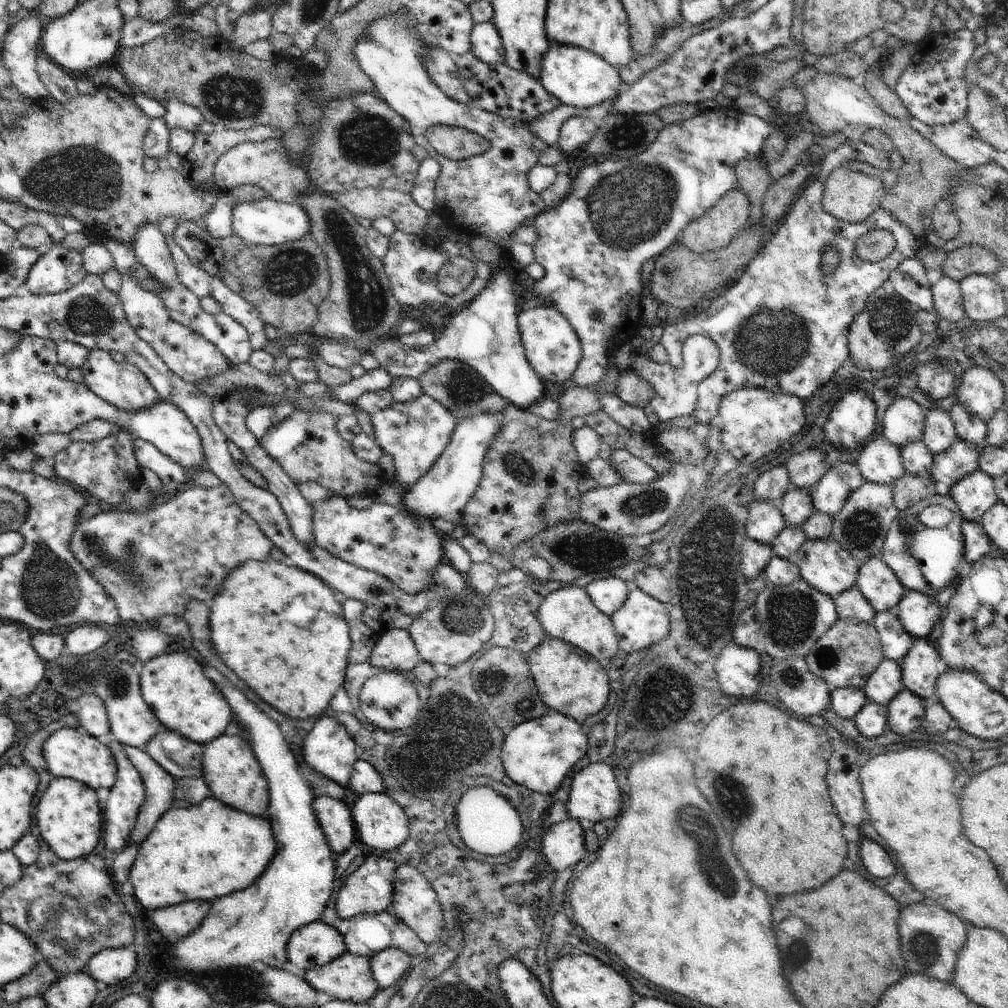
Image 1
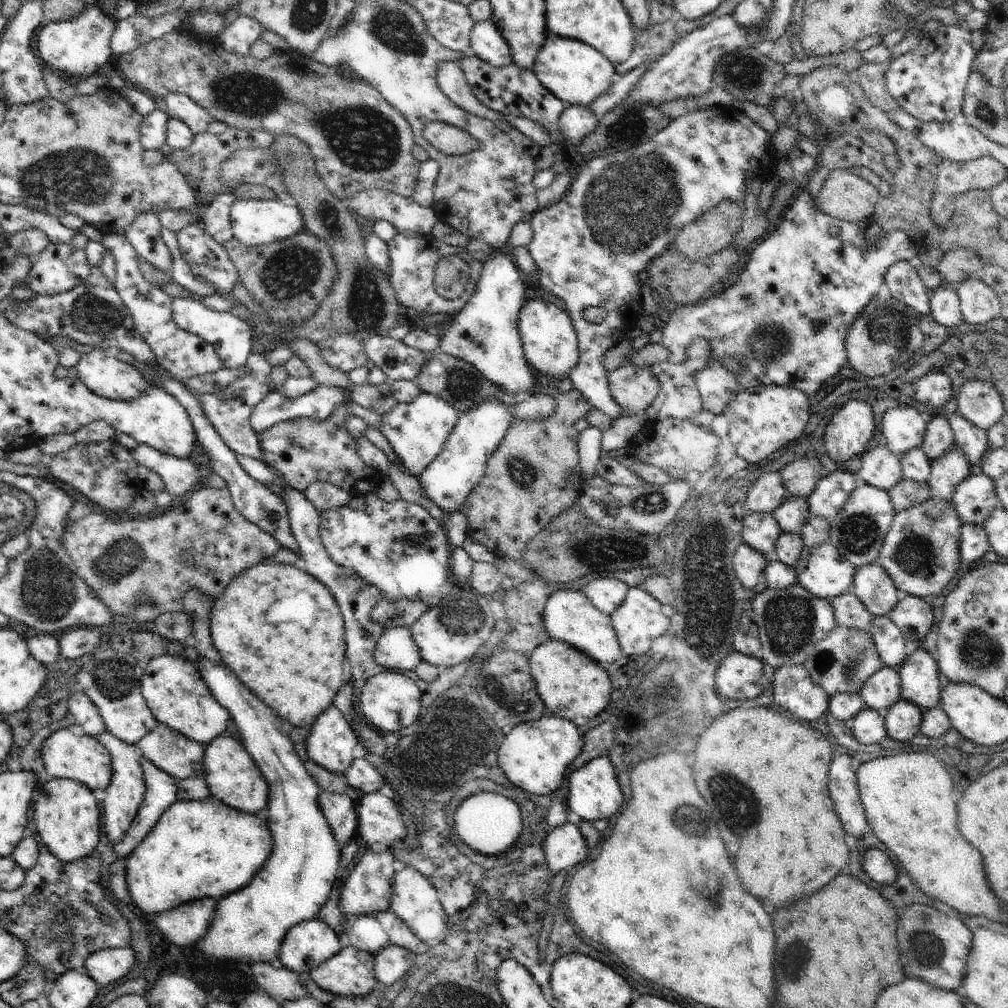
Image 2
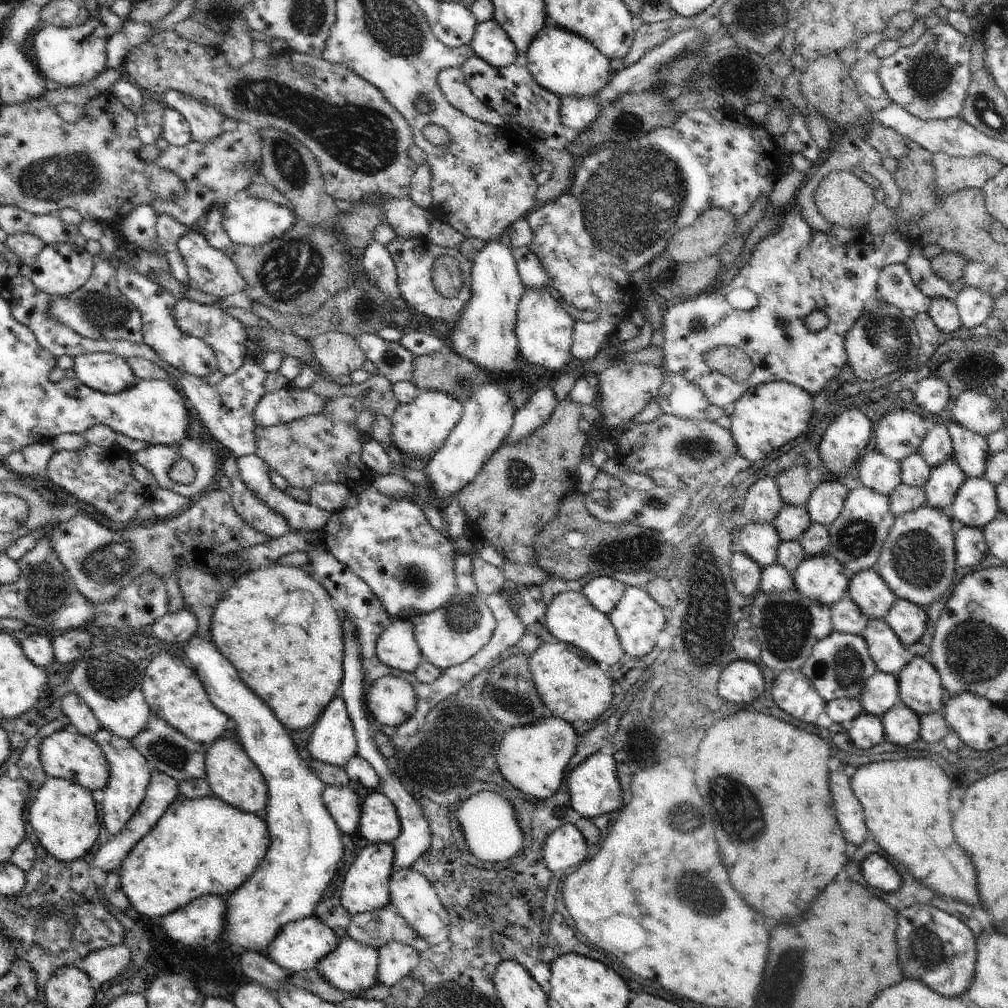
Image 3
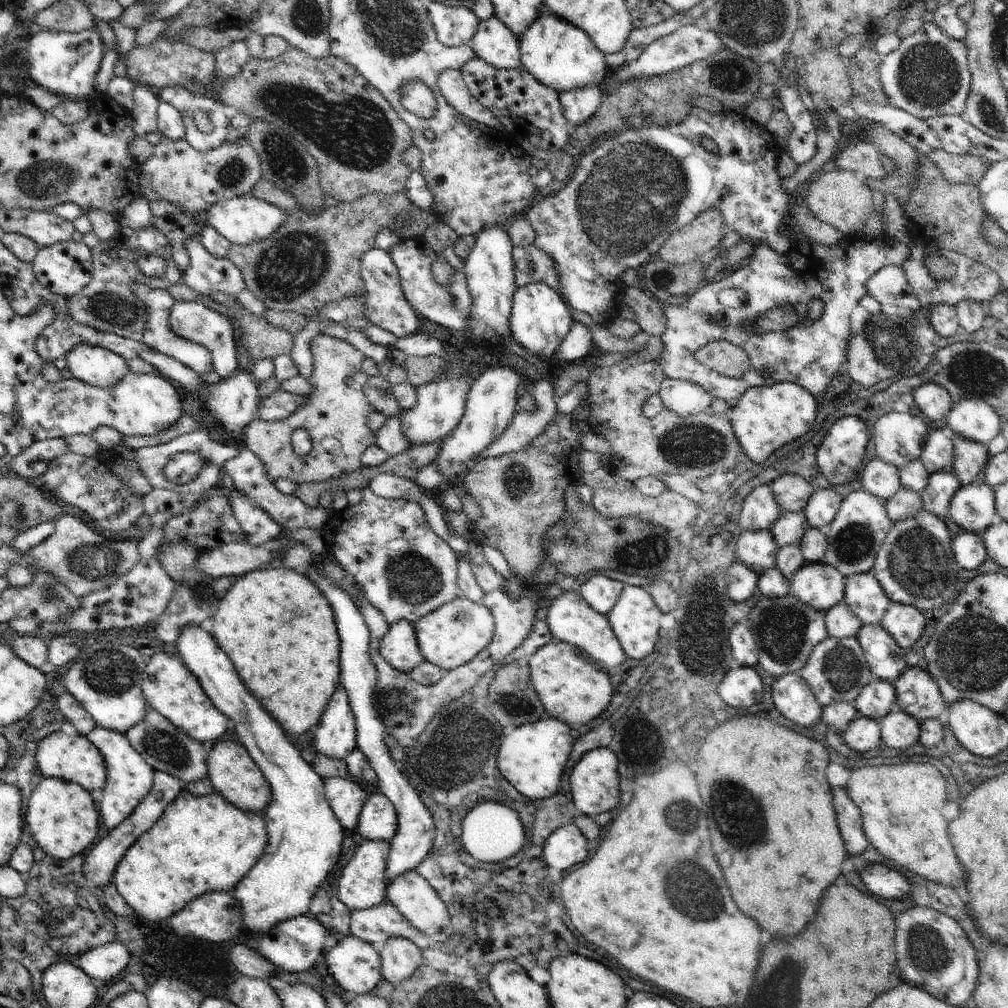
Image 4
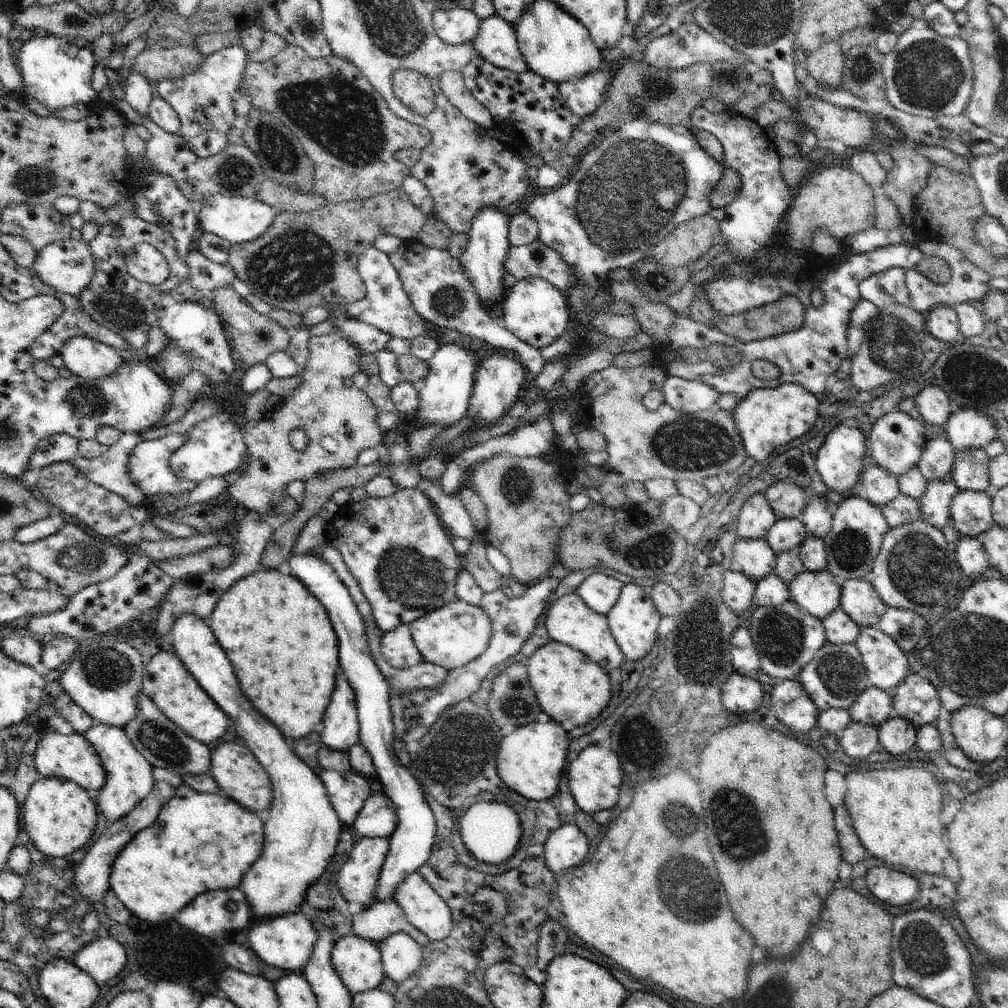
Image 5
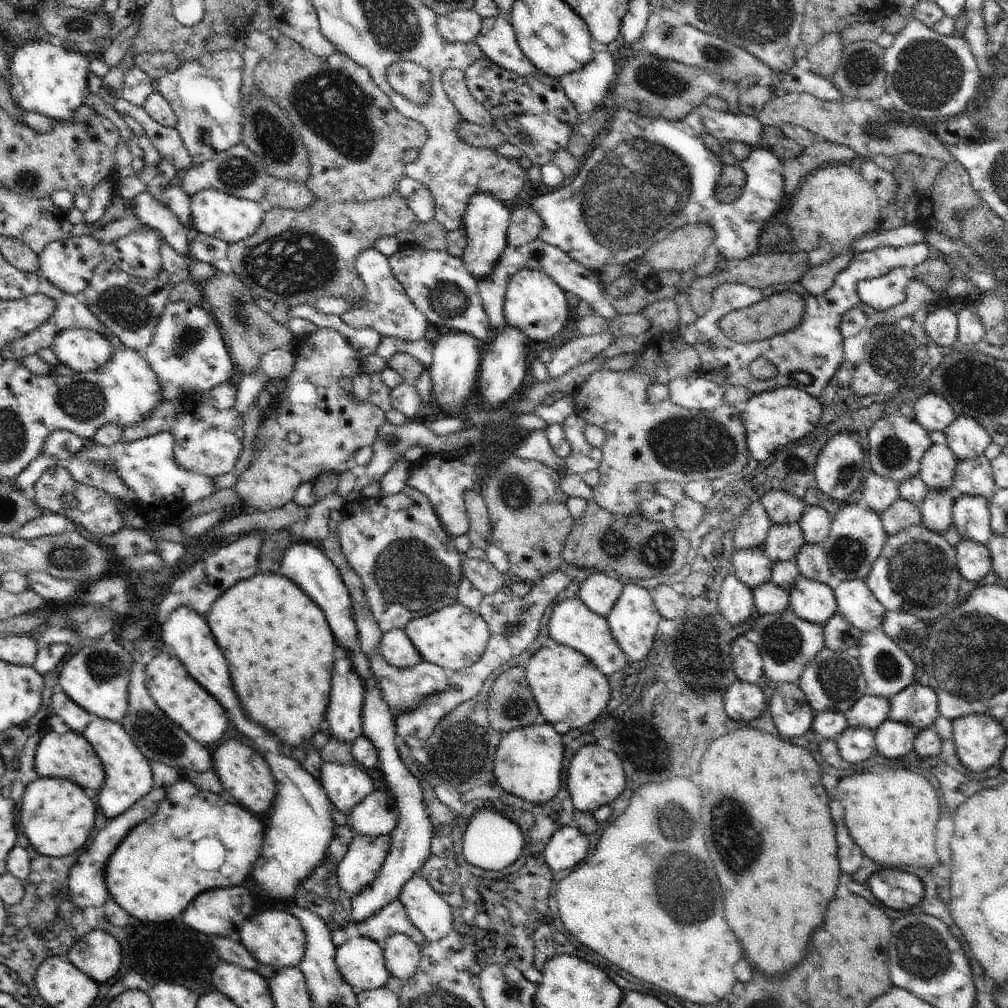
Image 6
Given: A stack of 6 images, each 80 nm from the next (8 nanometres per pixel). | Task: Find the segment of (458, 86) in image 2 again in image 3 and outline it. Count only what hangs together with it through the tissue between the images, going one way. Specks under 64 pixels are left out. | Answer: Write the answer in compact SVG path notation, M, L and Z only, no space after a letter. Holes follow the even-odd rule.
M461 67L442 69L438 73L437 81L446 100L460 112L497 127L507 125L503 116L474 96Z

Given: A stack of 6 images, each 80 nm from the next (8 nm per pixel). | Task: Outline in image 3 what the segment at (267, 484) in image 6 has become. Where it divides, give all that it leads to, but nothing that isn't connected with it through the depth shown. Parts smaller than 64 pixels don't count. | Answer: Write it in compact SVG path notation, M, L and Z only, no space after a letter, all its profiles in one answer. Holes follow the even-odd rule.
M330 331L316 338L312 338L309 343L312 345L316 360L319 362L326 380L333 381L338 375L351 375L354 371L362 369L367 356L357 343L356 337L340 331ZM333 397L327 402L325 410L318 415L303 416L289 423L269 427L256 425L253 430L257 442L255 454L271 470L276 470L292 488L308 491L315 484L331 482L342 483L358 490L375 479L361 457L367 437L355 426L355 420L364 409L358 399Z

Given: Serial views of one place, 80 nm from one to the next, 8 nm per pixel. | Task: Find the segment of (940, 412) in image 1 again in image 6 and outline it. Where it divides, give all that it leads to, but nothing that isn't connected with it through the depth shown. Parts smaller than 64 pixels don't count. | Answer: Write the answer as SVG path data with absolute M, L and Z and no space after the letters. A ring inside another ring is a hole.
M932 443L922 457L919 475L929 489L950 489L957 456L947 444Z

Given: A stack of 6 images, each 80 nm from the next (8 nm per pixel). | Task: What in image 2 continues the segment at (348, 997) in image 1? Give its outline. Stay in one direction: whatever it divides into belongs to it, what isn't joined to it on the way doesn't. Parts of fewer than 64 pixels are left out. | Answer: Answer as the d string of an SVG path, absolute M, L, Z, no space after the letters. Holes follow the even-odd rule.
M345 943L337 955L306 976L310 976L320 988L330 990L338 997L364 998L379 985L374 957L369 952L356 950Z

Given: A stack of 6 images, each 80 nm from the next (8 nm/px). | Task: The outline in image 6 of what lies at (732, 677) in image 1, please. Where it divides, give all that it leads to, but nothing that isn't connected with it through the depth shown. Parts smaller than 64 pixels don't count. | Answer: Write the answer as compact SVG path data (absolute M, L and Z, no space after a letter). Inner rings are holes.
M736 679L724 693L723 707L732 720L750 722L767 708L764 692L756 683Z

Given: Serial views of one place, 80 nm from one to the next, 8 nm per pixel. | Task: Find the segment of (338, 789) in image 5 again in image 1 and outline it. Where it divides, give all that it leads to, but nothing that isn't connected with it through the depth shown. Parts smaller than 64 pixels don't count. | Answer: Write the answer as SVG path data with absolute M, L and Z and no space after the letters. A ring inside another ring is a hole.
M327 796L316 797L313 800L312 810L330 842L330 850L338 858L357 838L351 810L343 802Z

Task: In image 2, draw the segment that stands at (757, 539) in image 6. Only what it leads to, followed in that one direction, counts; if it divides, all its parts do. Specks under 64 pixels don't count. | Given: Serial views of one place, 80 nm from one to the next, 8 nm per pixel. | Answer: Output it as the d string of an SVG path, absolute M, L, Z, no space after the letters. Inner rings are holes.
M781 471L770 472L756 480L756 484L750 488L746 498L746 510L748 513L772 513L787 498L783 474Z

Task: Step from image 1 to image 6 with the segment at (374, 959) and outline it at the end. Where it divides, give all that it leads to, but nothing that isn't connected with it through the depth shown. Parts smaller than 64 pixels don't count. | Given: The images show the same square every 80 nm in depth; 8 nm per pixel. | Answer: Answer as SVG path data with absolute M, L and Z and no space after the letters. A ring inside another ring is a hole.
M404 933L389 936L383 944L384 960L391 976L405 982L416 974L421 961L421 946Z

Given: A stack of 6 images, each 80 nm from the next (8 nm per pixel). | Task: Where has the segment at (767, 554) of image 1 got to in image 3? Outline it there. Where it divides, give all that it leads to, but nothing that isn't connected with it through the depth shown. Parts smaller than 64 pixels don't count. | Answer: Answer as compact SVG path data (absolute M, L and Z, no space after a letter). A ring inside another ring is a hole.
M738 550L731 558L731 577L735 587L744 595L756 593L761 579L761 568L746 553Z

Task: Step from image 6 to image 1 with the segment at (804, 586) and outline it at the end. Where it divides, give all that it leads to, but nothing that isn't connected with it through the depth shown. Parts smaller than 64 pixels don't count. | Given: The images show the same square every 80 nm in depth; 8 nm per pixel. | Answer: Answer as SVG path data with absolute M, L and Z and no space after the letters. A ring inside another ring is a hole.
M828 536L823 539L808 539L792 556L800 569L800 578L823 593L836 597L841 592L856 586L860 567L863 565L838 542Z

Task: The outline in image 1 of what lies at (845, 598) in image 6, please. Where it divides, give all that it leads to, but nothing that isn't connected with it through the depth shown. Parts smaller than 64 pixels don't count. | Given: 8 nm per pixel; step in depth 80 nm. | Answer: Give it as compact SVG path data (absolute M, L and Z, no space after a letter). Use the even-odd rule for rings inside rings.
M880 554L870 557L860 567L857 584L876 612L895 610L908 589L898 580Z

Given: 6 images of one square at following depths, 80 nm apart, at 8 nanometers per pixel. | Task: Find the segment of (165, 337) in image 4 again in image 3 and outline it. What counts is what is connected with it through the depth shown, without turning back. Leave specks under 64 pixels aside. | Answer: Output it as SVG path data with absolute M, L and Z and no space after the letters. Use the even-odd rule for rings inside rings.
M120 265L117 268L117 287L120 292L136 307L142 319L143 342L164 362L181 373L206 377L219 368L217 358L211 346L198 337L183 333L176 326L173 308L178 298L160 284L139 273L134 267Z

